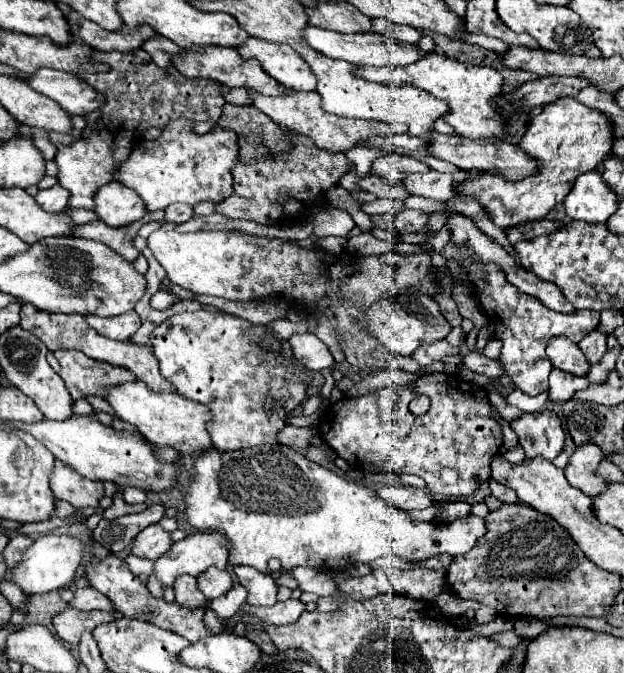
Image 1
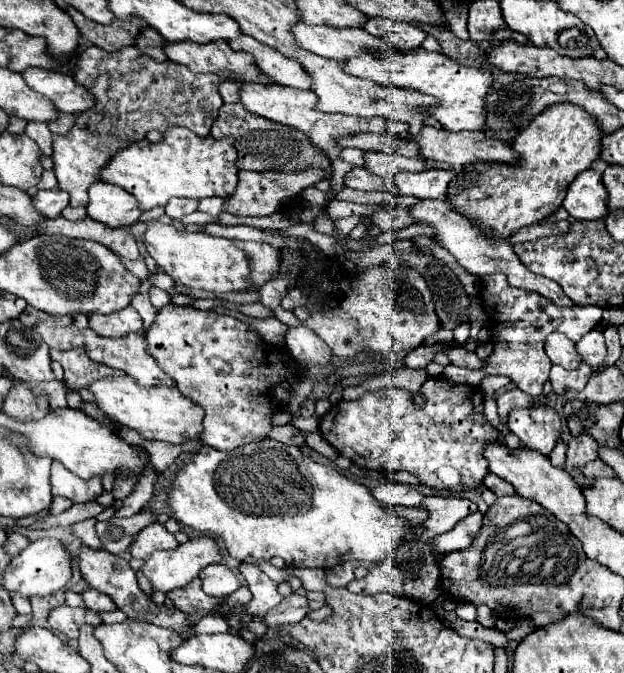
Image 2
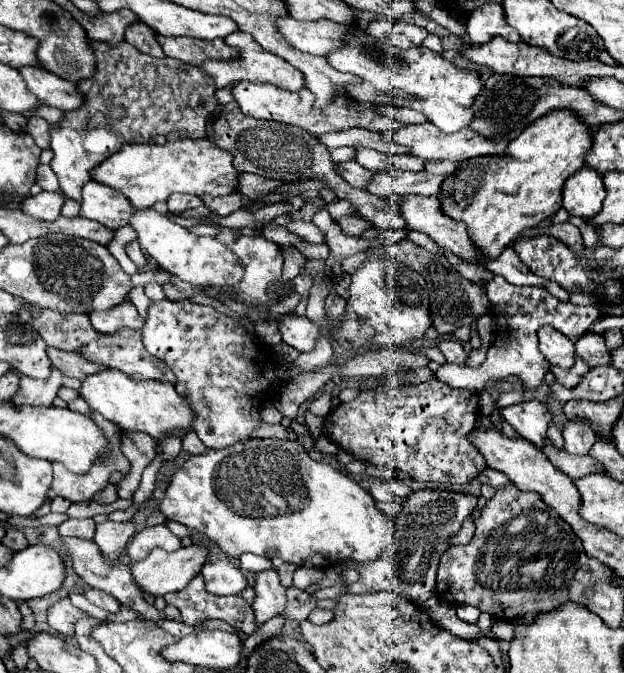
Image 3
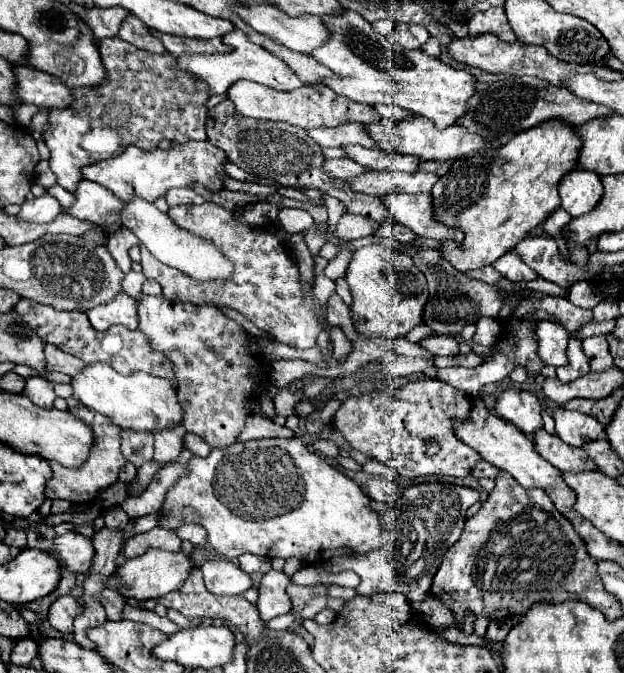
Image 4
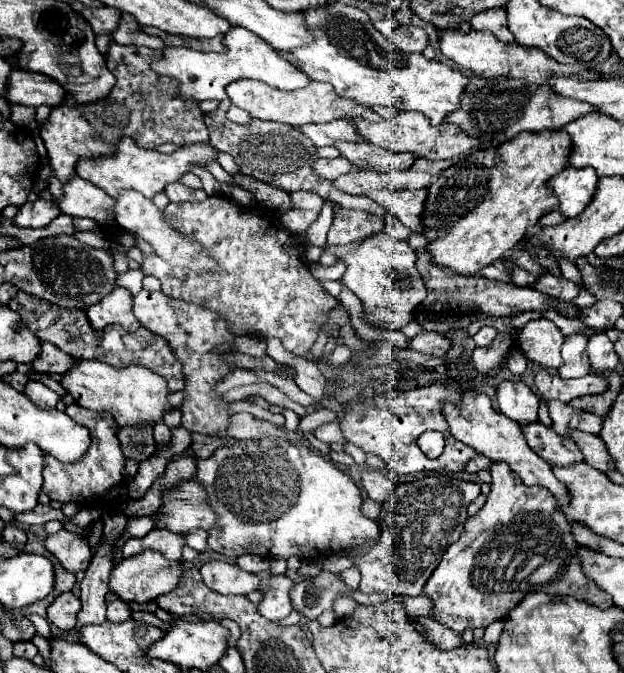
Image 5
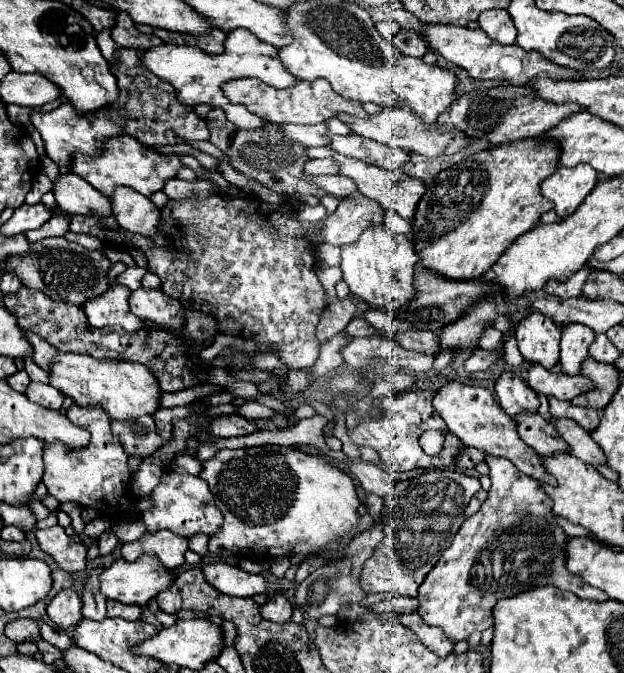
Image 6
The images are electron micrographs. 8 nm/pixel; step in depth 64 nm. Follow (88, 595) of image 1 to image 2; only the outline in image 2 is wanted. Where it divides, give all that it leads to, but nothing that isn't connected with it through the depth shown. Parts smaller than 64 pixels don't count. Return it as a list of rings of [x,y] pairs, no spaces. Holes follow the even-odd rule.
[[[84,590],[82,592],[82,598],[84,598],[84,604],[90,608],[90,610],[114,610],[114,602],[110,596],[106,594],[100,594],[98,590]]]

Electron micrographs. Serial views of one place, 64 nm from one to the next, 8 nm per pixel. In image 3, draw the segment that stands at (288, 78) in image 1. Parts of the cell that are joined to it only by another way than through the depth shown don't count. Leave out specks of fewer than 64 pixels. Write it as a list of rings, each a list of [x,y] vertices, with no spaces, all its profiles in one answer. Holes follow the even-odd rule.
[[[237,30],[225,38],[227,45],[240,50],[238,58],[232,60],[206,60],[202,62],[198,68],[210,76],[214,80],[216,90],[226,88],[234,82],[240,80],[250,80],[250,82],[262,82],[262,84],[274,84],[282,90],[300,90],[304,86],[304,78],[300,76],[300,72],[296,68],[292,68],[292,64],[288,64],[286,60],[280,60],[280,56],[274,56],[272,52],[266,52],[260,48],[260,44],[256,44],[252,40],[250,34]]]

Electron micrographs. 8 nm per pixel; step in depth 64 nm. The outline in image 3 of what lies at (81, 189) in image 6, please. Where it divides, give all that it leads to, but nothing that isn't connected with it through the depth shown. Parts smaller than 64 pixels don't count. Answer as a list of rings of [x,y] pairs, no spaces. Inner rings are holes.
[[[94,180],[86,182],[82,188],[80,216],[90,218],[106,226],[108,230],[118,230],[128,224],[132,214],[132,204],[124,200],[116,190],[98,184]]]

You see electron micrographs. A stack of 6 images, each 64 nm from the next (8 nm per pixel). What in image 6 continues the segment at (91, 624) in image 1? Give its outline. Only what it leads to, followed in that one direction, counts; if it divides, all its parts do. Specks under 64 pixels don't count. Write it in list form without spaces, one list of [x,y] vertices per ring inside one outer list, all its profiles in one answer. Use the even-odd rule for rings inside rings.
[[[64,588],[52,598],[48,604],[48,616],[60,628],[76,626],[76,622],[82,620],[82,600],[74,588]]]

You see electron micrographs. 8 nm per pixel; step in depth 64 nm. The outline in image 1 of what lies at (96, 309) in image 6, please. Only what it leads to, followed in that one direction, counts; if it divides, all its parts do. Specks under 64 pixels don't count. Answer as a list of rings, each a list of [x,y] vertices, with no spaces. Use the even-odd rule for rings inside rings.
[[[134,310],[112,318],[86,316],[86,320],[100,336],[106,336],[110,340],[128,340],[140,328],[140,316]]]

